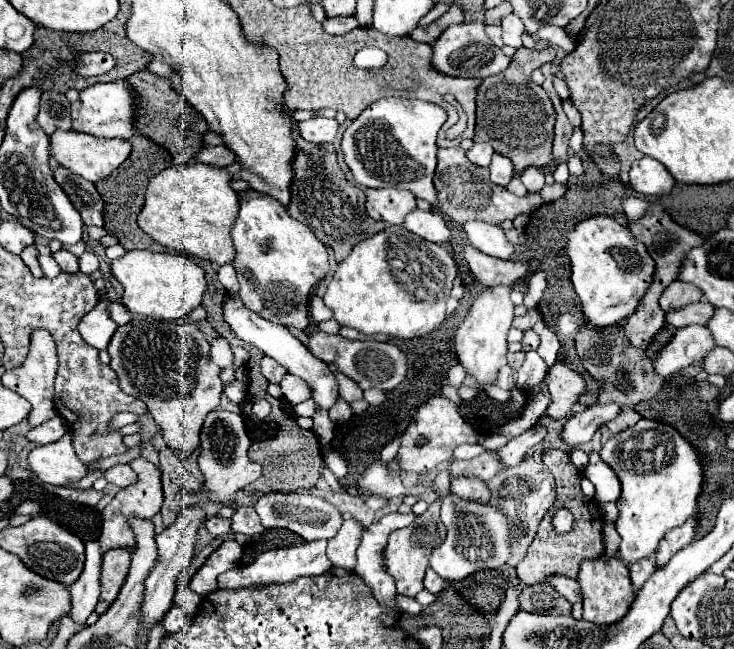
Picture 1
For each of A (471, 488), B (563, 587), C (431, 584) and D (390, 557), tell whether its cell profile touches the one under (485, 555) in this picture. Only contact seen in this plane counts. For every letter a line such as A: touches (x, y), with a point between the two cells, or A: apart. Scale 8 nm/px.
A: touches (468, 499)
B: apart
C: touches (436, 573)
D: touches (431, 552)

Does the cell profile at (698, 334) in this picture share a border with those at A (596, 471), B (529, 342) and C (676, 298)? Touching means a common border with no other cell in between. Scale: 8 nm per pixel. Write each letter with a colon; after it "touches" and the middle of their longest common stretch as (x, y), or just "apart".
A: apart
B: apart
C: apart

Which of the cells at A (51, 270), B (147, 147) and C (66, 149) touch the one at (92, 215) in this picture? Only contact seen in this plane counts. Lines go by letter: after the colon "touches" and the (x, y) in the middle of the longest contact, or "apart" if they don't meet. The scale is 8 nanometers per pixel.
A: apart
B: touches (102, 202)
C: touches (76, 174)

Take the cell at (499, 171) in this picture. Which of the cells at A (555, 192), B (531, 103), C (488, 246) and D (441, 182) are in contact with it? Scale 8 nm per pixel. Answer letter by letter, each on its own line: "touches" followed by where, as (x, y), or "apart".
A: apart
B: touches (509, 159)
C: apart
D: touches (492, 181)

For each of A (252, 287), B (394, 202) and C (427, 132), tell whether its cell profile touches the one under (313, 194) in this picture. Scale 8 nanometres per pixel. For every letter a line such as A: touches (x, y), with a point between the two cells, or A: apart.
A: touches (306, 226)
B: touches (368, 213)
C: touches (356, 183)

